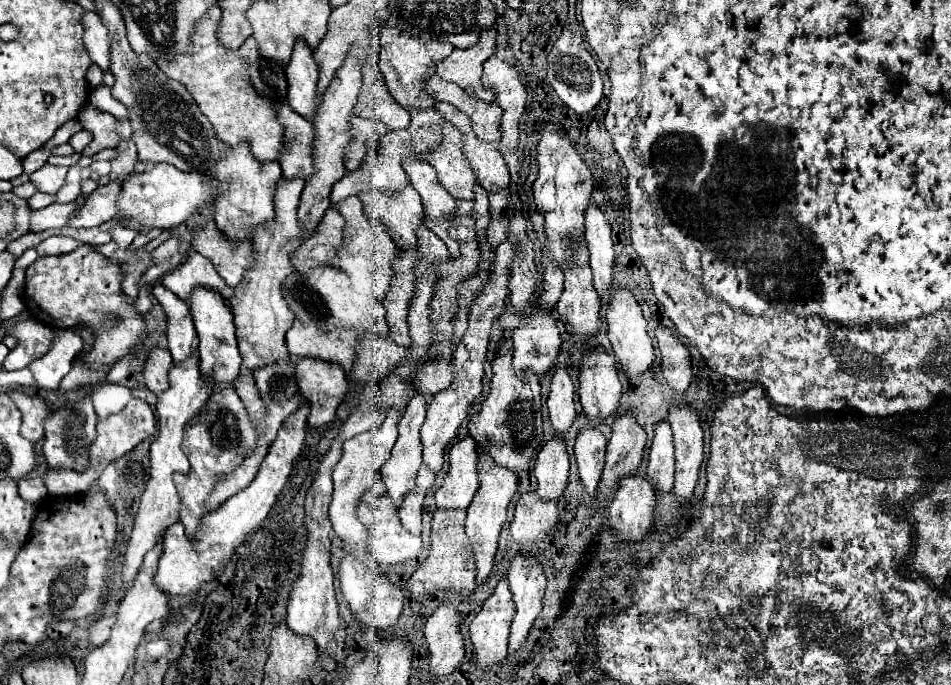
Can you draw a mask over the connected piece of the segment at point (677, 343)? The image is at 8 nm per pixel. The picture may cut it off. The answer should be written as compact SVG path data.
M669 328L657 330L657 344L661 350L663 376L677 394L683 394L691 382L691 354L683 346L681 338Z

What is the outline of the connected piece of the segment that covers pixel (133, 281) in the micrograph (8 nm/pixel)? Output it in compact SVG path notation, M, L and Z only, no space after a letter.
M109 242L109 244L103 244L103 246L97 246L95 248L99 254L103 254L105 258L109 258L111 262L117 262L123 270L123 282L121 282L121 290L123 294L127 294L129 298L135 298L137 292L139 292L139 278L143 274L143 270L147 270L147 264L149 264L149 252L145 248L139 248L139 250L121 250L117 248L115 242Z

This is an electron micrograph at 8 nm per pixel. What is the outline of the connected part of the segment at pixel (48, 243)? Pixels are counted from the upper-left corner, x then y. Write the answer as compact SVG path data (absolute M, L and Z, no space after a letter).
M51 236L47 240L43 240L41 244L35 246L35 250L39 252L39 256L61 256L67 252L73 252L75 248L79 248L81 242L73 240L73 238L65 238L65 236Z

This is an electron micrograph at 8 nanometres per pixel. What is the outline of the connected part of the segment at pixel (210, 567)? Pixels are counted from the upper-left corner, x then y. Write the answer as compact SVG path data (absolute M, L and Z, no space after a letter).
M303 404L295 414L291 414L283 422L275 442L269 448L269 454L261 462L261 468L255 480L245 490L229 498L219 510L207 514L202 519L200 532L192 535L192 538L185 536L184 527L180 521L171 524L171 528L167 528L165 538L163 538L163 556L159 560L159 570L155 576L157 586L161 586L173 596L189 596L189 594L195 594L201 584L209 582L215 572L221 572L227 566L235 548L245 540L247 534L251 534L265 520L279 492L283 490L291 474L293 462L299 456L305 442L307 414L309 414L309 406Z

